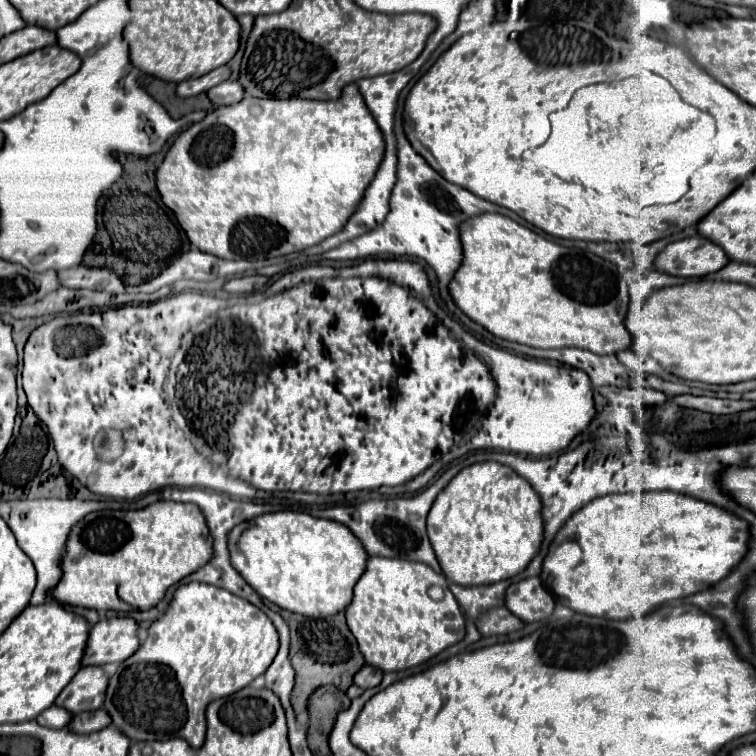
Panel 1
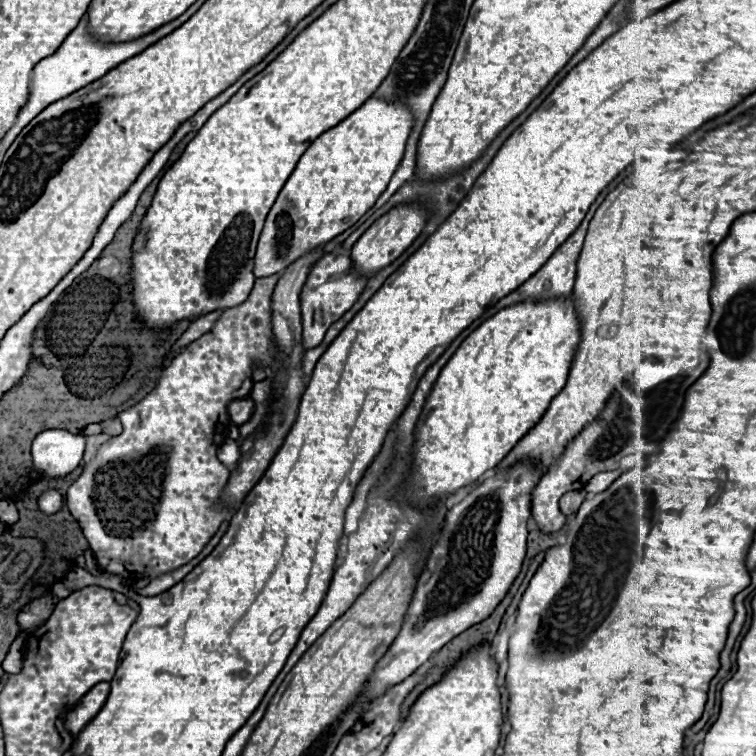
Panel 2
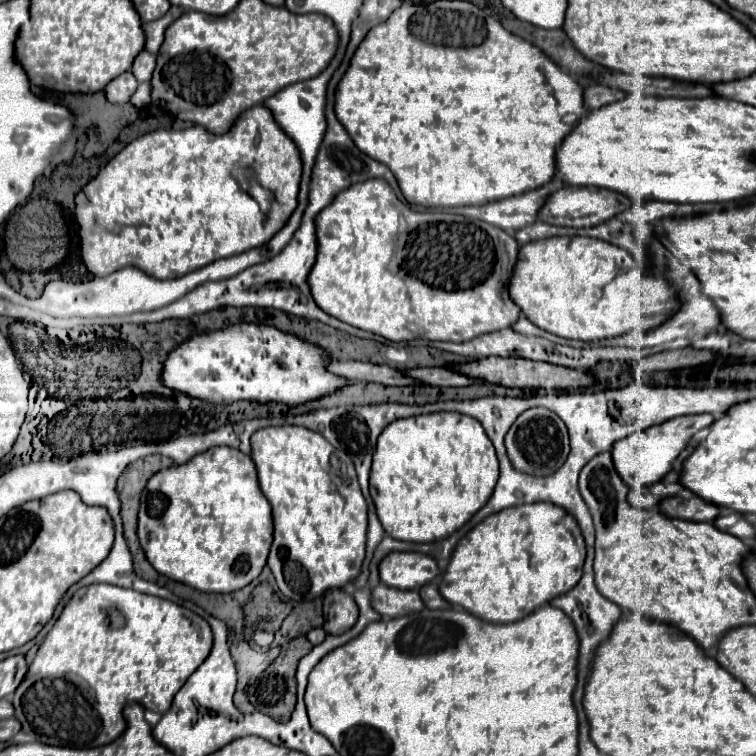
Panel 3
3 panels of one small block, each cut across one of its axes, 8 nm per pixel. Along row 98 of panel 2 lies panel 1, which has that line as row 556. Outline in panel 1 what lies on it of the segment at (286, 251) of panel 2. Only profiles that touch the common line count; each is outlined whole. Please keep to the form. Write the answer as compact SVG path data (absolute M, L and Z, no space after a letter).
M368 556L366 570L354 586L354 596L346 606L346 624L354 634L360 652L366 658L366 664L372 664L384 672L406 670L418 666L444 648L460 642L464 638L464 614L442 574L436 574L432 568L420 562L410 562L404 558L384 558Z

